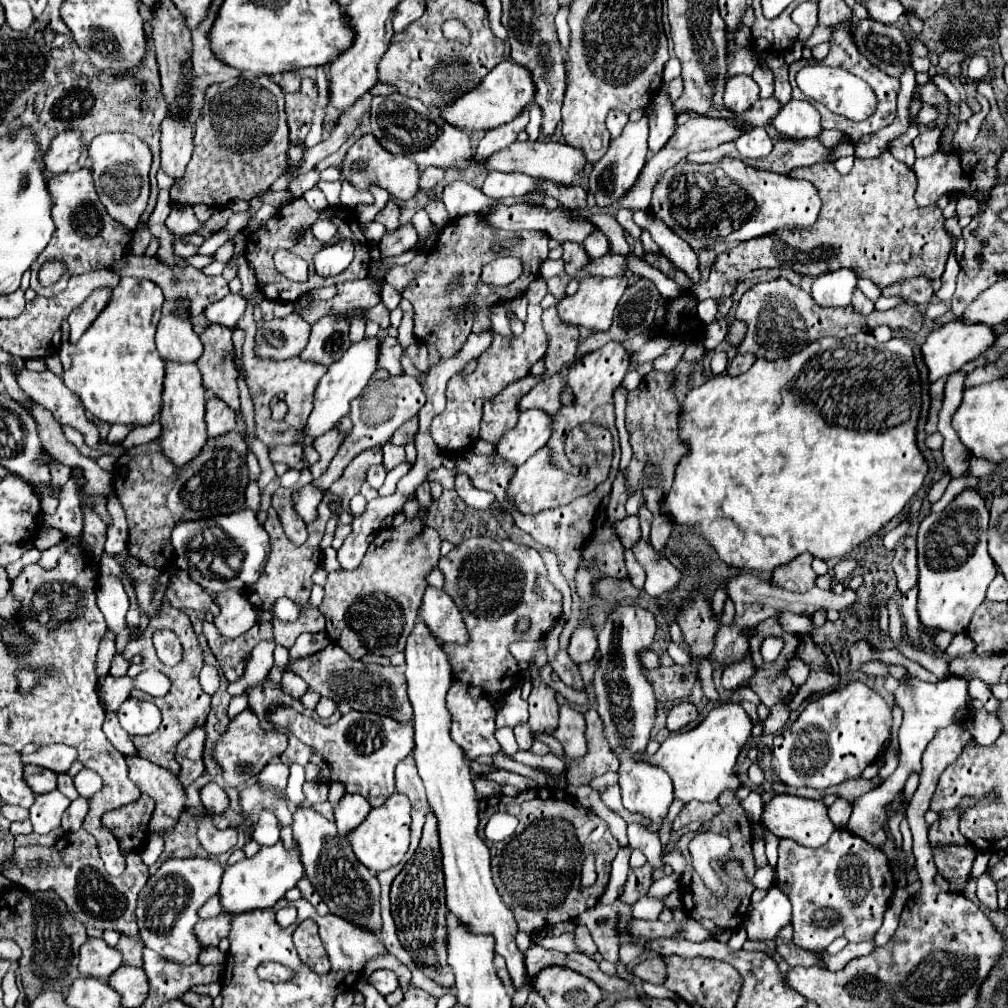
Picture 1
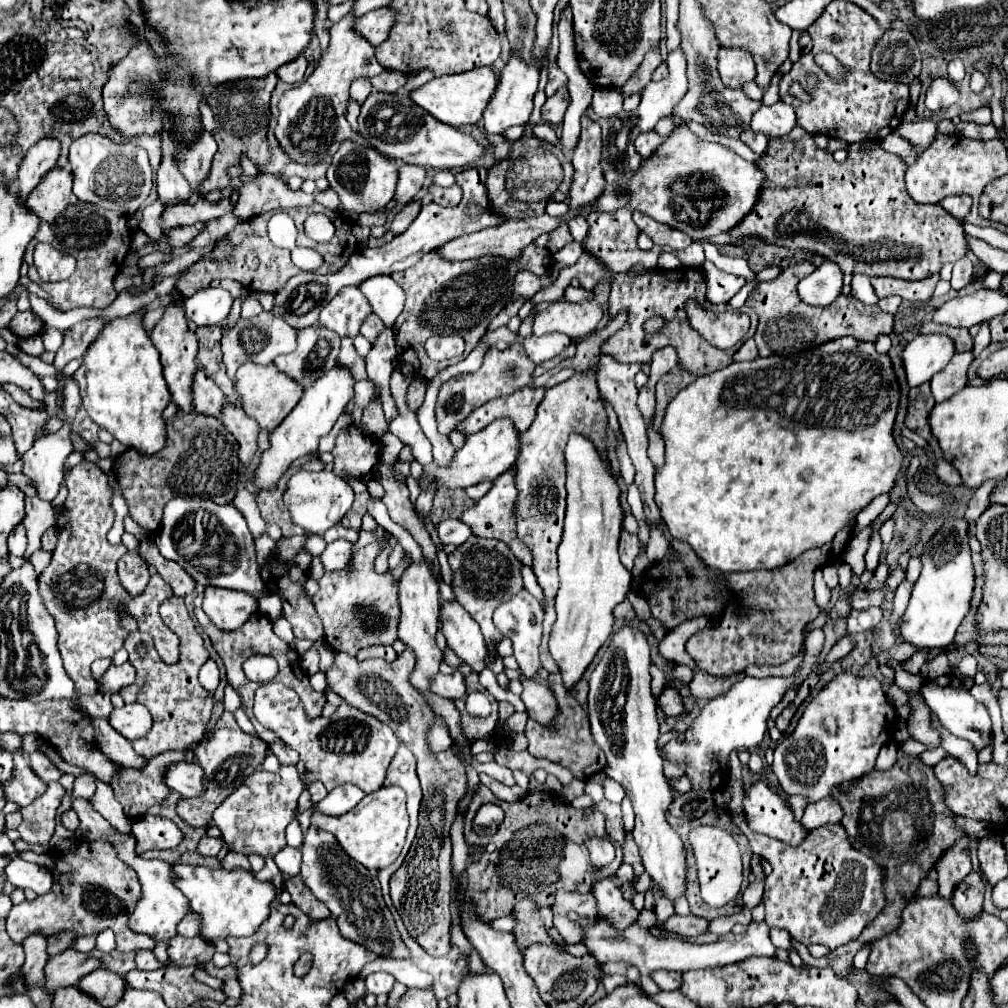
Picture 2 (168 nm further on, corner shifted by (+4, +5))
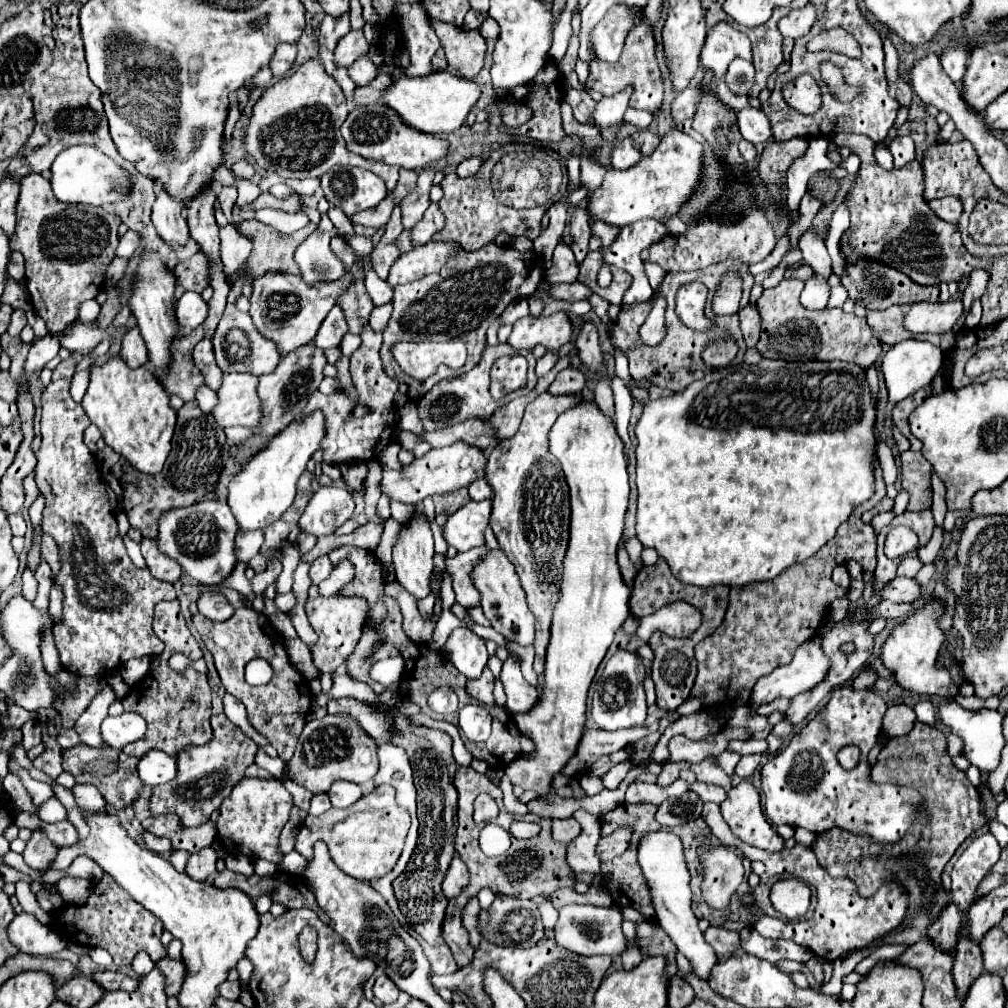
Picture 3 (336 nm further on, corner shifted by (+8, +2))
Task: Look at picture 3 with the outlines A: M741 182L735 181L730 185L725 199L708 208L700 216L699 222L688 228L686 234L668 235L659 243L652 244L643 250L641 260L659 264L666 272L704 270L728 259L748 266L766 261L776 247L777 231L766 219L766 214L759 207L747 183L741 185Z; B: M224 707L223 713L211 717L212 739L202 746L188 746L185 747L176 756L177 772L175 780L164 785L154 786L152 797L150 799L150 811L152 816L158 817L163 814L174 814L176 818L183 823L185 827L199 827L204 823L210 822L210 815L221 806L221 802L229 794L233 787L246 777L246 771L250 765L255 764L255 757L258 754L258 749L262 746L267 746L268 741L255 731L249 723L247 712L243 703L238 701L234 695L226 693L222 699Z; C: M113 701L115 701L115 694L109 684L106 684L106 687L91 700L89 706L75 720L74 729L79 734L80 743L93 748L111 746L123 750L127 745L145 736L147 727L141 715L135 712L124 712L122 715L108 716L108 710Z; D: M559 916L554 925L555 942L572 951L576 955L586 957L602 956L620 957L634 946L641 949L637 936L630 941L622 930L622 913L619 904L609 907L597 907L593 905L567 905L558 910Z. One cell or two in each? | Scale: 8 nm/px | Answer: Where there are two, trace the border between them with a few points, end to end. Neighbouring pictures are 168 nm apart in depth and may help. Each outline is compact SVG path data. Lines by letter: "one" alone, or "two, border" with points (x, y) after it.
A: one
B: two, border (223, 712), (242, 730), (260, 747)
C: two, border (108, 716), (102, 721), (99, 728), (105, 745)
D: one

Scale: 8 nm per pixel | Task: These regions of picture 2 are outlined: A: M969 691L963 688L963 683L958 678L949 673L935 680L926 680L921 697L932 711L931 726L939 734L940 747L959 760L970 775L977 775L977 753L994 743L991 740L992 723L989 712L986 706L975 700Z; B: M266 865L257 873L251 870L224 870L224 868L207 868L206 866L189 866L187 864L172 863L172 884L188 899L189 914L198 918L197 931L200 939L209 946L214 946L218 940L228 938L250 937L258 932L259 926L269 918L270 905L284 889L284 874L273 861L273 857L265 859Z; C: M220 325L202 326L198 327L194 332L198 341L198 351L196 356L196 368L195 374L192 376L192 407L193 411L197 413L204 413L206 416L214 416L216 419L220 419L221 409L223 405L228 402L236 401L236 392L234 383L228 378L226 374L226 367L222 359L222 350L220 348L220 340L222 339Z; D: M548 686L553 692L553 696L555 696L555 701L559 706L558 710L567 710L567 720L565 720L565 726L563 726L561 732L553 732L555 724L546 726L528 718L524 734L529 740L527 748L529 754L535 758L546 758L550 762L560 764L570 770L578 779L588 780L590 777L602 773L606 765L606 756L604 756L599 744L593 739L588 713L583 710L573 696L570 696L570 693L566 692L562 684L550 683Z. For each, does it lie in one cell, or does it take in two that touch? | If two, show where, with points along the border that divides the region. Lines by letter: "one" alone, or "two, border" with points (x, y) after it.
A: two, border (932, 713), (949, 731), (960, 738), (966, 739), (977, 752)
B: two, border (253, 873), (257, 879), (268, 881), (273, 886), (276, 897)
C: two, border (198, 367), (201, 366), (203, 368), (226, 400)
D: one

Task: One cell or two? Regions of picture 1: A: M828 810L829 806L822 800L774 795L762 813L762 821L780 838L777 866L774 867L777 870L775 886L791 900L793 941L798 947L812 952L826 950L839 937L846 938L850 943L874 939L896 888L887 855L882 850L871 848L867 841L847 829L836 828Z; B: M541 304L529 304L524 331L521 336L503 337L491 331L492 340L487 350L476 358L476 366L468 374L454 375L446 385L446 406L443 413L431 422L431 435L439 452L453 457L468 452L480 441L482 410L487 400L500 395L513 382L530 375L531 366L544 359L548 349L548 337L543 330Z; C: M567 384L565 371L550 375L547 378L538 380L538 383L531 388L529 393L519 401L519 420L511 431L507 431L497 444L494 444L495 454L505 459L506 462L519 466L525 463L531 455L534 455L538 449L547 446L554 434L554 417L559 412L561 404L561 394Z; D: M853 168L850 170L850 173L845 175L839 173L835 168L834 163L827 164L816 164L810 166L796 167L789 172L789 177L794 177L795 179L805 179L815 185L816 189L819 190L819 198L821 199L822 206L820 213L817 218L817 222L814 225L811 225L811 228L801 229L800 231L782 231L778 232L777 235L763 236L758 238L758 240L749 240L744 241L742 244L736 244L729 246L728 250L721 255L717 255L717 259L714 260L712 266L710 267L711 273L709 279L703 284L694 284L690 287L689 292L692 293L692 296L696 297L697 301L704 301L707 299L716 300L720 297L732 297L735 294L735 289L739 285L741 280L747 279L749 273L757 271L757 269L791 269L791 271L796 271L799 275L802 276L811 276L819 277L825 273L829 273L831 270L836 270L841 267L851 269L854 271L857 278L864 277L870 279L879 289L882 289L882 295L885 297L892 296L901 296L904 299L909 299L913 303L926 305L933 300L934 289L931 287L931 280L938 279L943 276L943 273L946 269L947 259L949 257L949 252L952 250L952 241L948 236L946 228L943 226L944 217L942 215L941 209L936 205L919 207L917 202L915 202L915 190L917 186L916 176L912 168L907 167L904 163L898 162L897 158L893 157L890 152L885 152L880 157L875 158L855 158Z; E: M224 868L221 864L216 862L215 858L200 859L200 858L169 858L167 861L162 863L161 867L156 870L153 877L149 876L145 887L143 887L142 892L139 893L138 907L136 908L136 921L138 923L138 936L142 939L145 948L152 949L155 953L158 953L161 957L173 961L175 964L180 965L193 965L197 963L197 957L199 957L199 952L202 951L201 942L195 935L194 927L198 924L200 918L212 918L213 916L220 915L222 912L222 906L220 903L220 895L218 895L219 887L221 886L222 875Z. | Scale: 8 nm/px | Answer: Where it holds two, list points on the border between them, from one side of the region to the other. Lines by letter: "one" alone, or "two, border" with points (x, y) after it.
A: two, border (835, 827), (826, 841), (816, 847), (805, 846), (791, 838), (780, 838)
B: one
C: two, border (520, 411), (535, 407), (543, 408), (552, 415)
D: two, border (930, 280), (924, 275), (912, 276), (892, 282), (882, 290)
E: two, border (217, 894), (214, 893), (202, 905), (197, 912), (199, 918)

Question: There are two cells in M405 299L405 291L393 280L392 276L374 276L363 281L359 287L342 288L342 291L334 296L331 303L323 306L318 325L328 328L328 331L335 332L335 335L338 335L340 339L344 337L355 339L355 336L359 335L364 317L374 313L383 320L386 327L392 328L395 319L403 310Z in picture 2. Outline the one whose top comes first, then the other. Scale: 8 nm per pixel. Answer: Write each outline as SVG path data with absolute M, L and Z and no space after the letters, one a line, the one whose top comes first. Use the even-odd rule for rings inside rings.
M379 275L365 280L358 287L367 297L373 313L377 314L388 328L393 327L405 304L405 291L392 276Z
M346 287L334 296L331 303L323 306L318 325L335 332L340 339L344 337L355 339L355 336L359 335L364 317L371 313L373 313L371 304L361 289Z

